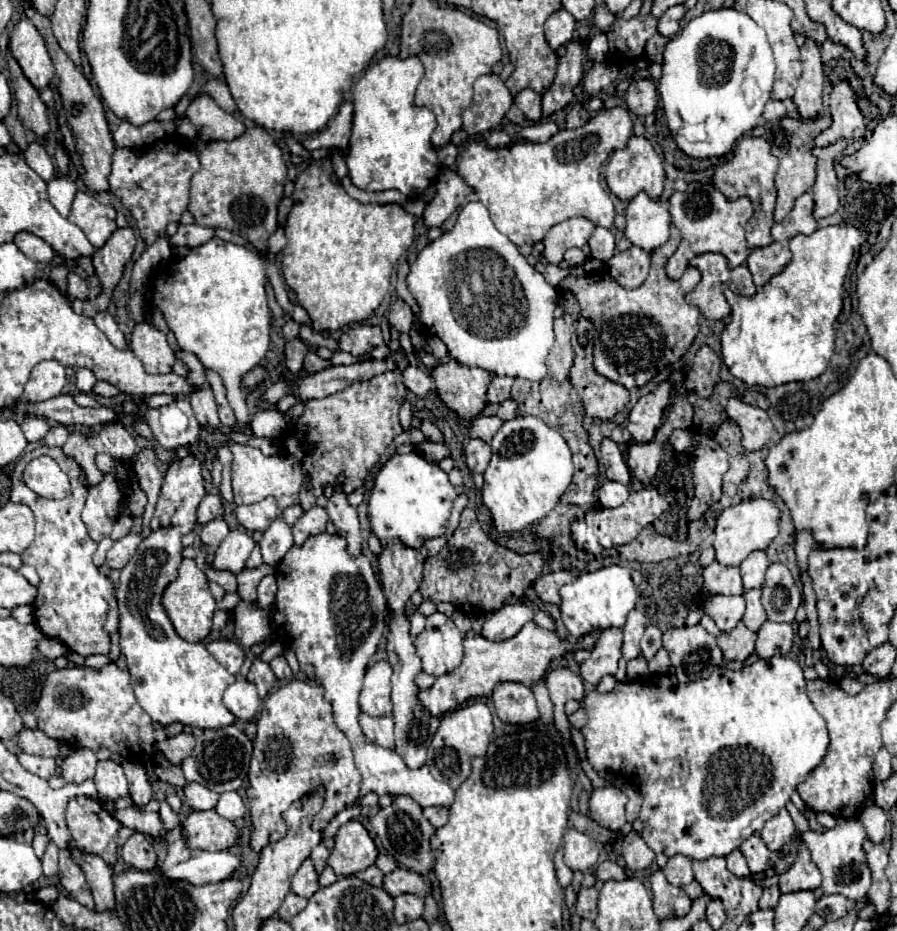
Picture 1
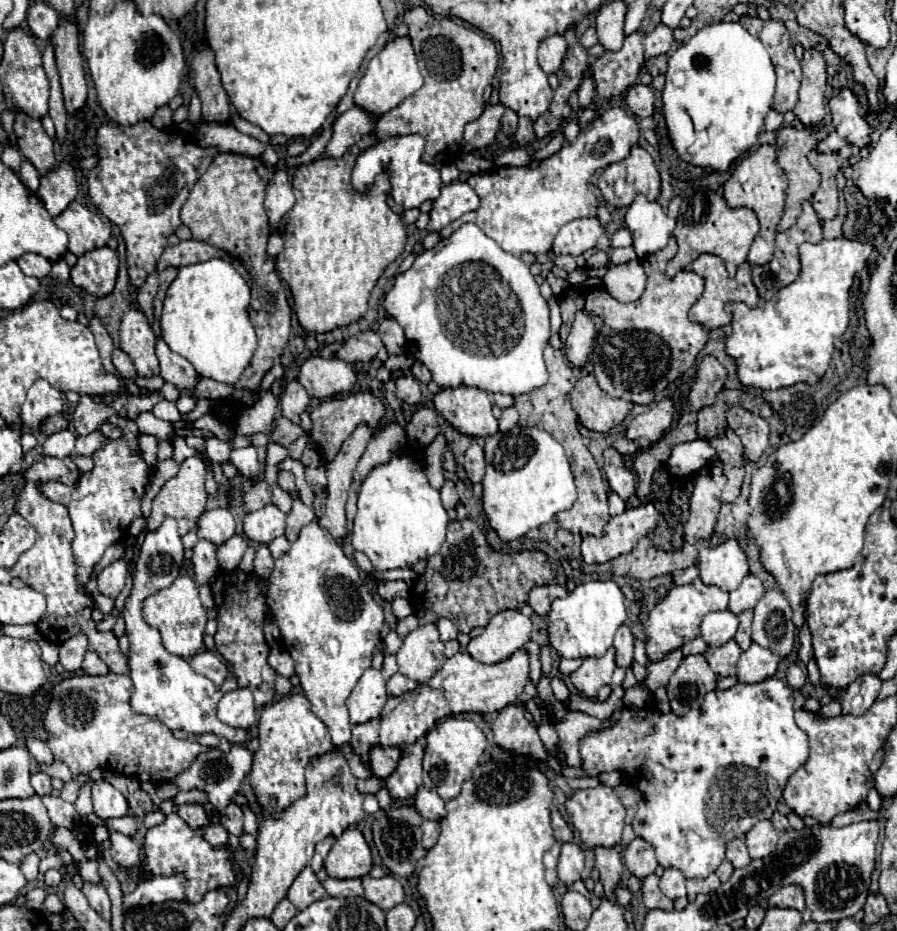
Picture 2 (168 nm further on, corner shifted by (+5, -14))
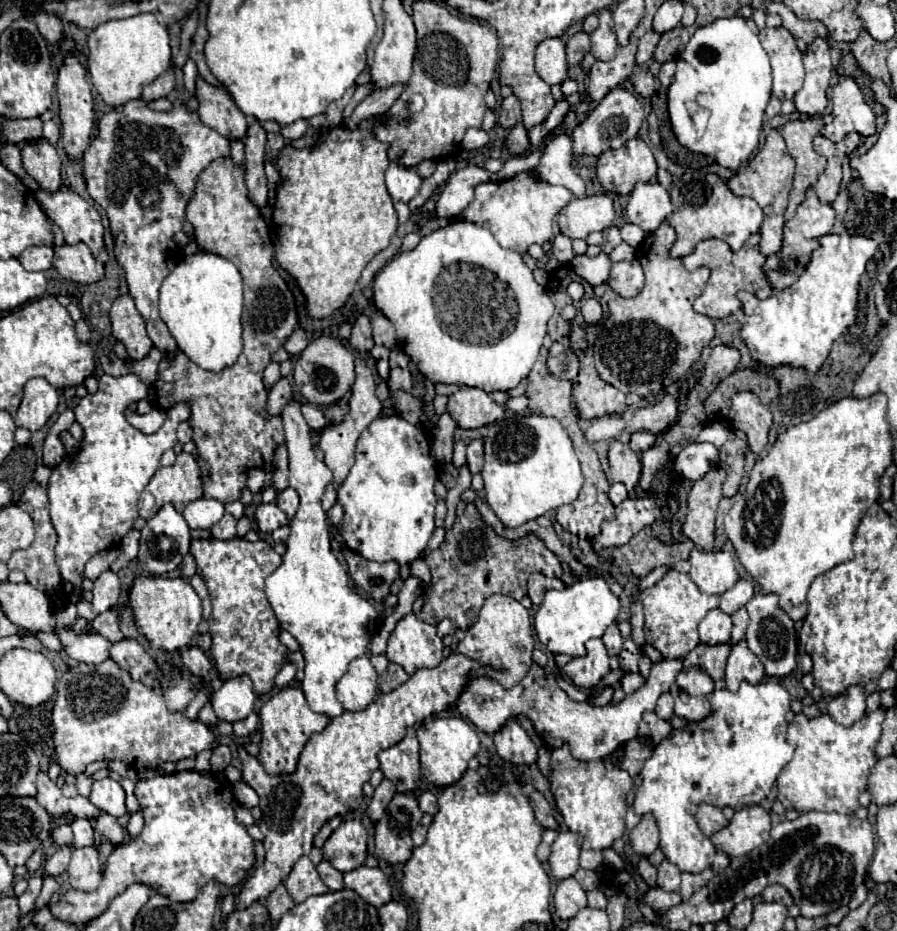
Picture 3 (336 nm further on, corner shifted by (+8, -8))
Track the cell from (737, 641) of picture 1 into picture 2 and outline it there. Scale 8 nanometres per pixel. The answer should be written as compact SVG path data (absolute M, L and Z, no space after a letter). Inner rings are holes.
M731 639L729 643L721 645L721 647L709 647L709 649L703 653L703 657L705 657L707 663L709 663L709 667L711 667L713 673L717 675L717 679L735 675L739 655L741 655L741 649L739 649L739 645L737 645L733 639Z

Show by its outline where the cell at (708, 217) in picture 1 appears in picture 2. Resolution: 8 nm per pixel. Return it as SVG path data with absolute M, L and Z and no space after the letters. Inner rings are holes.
M707 187L695 189L689 195L679 195L681 203L677 207L677 227L675 227L675 239L679 245L677 255L667 263L667 275L673 277L677 271L681 271L685 265L695 261L701 253L713 253L719 255L729 275L735 275L737 265L741 265L747 259L747 251L759 233L759 219L751 209L739 207L727 207L727 201L719 191L711 191Z

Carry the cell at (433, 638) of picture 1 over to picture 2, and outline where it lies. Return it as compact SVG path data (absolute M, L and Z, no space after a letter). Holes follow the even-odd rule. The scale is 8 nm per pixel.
M423 625L411 631L401 649L397 651L399 673L407 675L417 683L429 681L439 667L443 667L443 643L439 639L439 631L435 625Z

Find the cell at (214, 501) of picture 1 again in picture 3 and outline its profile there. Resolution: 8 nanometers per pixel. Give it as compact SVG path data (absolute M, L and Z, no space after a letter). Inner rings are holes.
M224 513L224 517L210 529L210 533L214 539L232 539L236 537L236 523L238 519L234 515Z

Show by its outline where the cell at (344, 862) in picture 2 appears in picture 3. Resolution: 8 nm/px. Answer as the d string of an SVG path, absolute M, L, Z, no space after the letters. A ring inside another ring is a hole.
M346 819L324 843L324 859L342 873L352 871L366 861L366 841L368 833L364 825L356 819Z

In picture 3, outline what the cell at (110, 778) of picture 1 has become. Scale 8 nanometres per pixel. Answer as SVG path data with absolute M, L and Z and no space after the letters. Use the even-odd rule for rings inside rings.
M106 777L100 781L94 781L92 785L92 793L90 793L90 801L104 813L112 815L112 817L122 817L126 813L126 803L124 803L126 795L124 789L118 781Z

